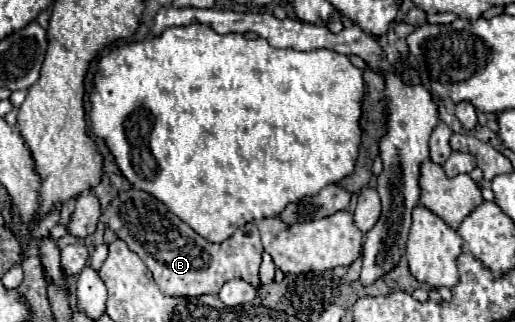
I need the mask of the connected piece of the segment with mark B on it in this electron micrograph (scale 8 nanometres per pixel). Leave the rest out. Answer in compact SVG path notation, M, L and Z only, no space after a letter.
M138 188L120 192L104 210L104 222L128 244L132 252L142 258L166 296L216 296L222 284L236 278L246 280L254 288L260 286L258 268L262 260L262 242L258 228L252 222L238 228L228 240L210 244L176 214L172 214L160 200Z

